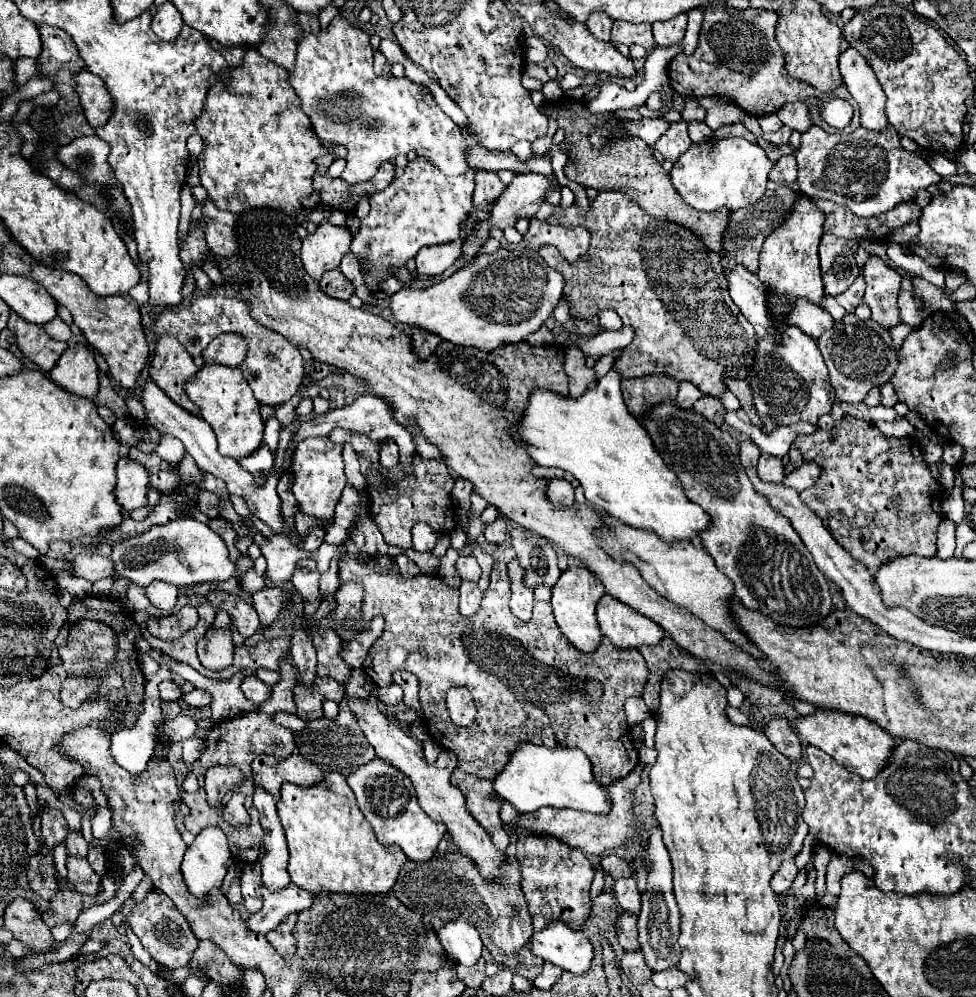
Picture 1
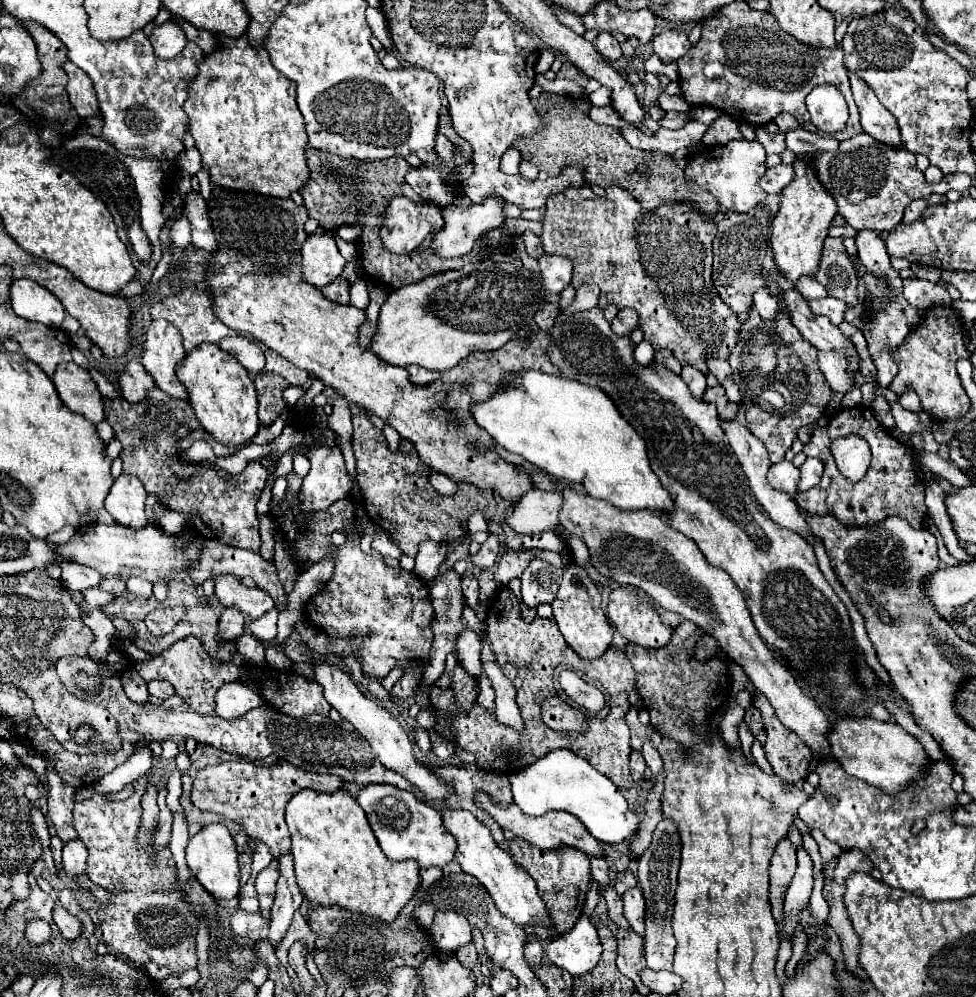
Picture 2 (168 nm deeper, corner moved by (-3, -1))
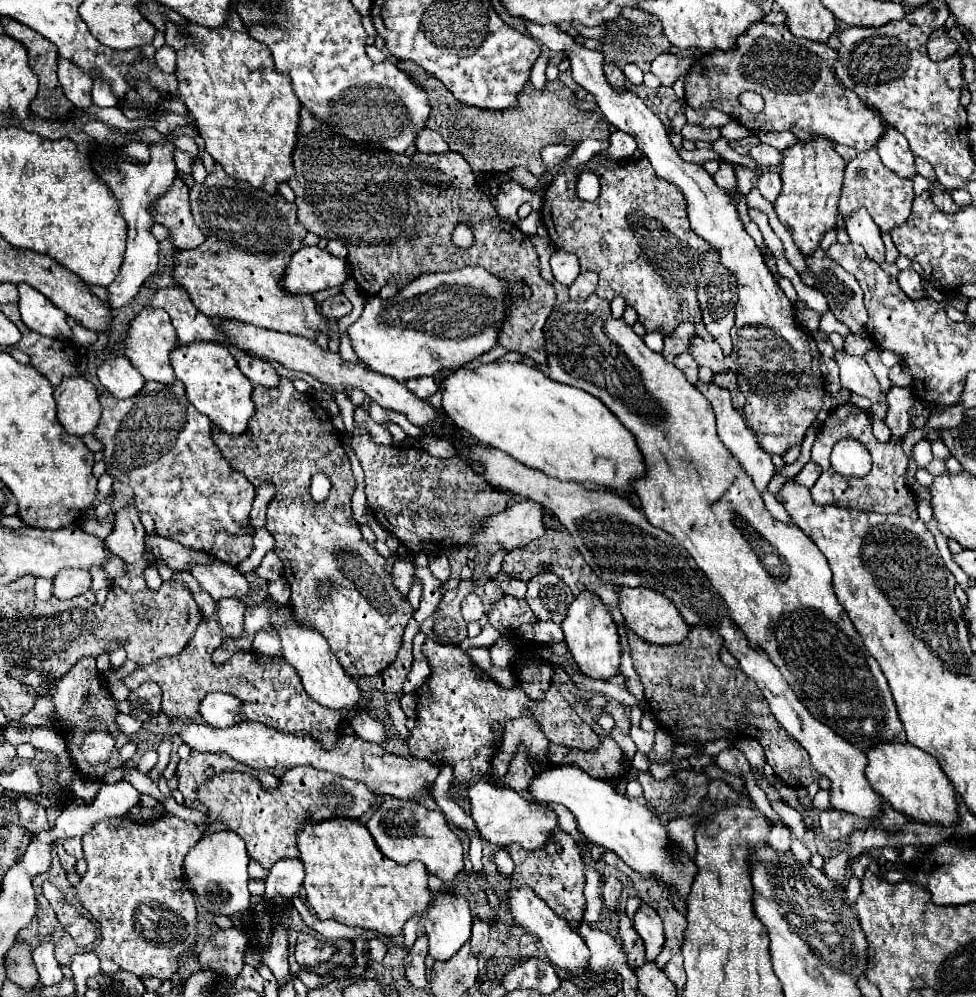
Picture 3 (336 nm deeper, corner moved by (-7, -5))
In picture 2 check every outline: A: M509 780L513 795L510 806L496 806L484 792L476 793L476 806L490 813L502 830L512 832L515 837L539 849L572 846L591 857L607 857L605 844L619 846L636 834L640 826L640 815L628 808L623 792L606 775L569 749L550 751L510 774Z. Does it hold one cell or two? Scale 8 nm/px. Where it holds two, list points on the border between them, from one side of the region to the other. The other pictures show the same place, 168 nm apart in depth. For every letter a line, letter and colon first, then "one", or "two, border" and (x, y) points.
A: two, border (513, 803), (523, 812), (534, 816), (550, 810), (568, 812), (604, 844)

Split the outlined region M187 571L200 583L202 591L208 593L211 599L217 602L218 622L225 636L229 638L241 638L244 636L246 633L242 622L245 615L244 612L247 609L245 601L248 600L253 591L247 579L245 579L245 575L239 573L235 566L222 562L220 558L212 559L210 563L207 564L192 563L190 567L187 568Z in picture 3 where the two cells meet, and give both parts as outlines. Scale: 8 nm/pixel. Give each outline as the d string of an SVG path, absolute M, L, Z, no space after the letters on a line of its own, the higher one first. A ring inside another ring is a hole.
M220 558L212 559L207 564L192 563L187 571L214 602L228 597L247 601L253 591L245 575L239 573L235 566L222 562Z
M234 597L223 598L217 602L218 622L226 637L242 637L245 629L242 624L244 612L247 609L246 602Z

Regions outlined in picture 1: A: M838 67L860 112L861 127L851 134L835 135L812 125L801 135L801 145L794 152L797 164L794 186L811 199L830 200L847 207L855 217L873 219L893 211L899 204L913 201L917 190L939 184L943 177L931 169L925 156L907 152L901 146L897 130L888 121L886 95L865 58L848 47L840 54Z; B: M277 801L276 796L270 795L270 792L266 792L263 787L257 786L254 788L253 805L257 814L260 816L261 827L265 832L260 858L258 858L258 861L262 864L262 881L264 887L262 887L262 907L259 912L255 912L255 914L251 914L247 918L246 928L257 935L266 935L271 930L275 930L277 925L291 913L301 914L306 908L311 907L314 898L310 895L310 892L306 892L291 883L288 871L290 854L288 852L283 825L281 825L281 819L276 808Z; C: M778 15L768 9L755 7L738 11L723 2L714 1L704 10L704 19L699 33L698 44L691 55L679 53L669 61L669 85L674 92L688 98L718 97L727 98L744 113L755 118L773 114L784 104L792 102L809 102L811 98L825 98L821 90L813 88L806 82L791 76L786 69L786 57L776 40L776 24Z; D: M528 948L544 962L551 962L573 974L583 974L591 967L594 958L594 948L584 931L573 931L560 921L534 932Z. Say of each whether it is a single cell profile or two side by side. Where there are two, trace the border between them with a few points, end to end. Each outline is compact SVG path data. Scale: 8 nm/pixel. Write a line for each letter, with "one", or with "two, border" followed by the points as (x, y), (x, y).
A: two, border (889, 124), (883, 130), (870, 130), (866, 127), (861, 127)
B: two, border (290, 883), (276, 891), (271, 891), (264, 887)
C: one
D: one

